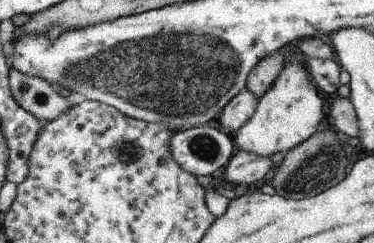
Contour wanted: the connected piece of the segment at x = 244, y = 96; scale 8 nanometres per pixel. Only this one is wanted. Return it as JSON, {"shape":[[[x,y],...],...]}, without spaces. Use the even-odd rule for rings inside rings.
{"shape":[[[242,89],[225,107],[216,120],[223,130],[237,132],[244,126],[256,110],[259,99],[248,90]]]}

